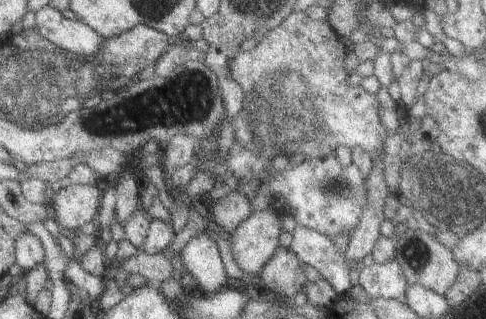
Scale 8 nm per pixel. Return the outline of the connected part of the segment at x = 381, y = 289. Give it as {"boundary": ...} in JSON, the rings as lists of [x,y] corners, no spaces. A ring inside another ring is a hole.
{"boundary":[[[397,258],[387,261],[387,263],[373,263],[369,269],[360,270],[361,284],[360,290],[369,294],[370,298],[387,298],[405,303],[405,289],[408,281],[401,271],[401,265]]]}

